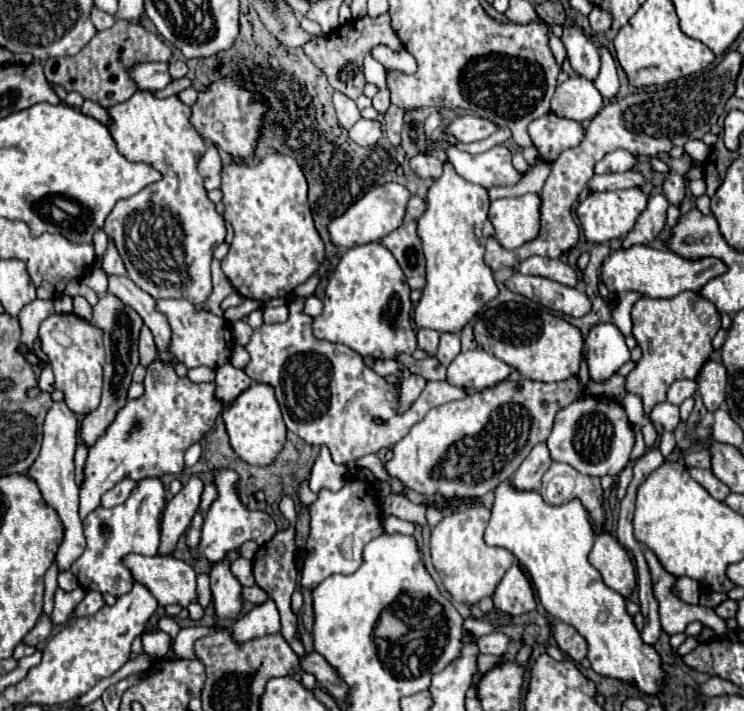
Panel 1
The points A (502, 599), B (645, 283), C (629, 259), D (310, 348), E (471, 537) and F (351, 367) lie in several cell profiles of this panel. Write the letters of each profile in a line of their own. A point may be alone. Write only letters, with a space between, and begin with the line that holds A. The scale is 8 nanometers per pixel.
A
B C
D F
E

